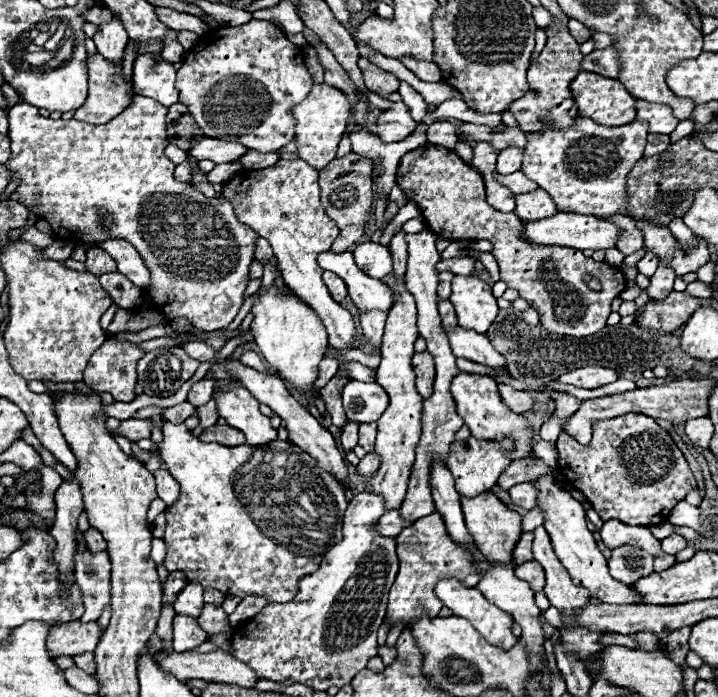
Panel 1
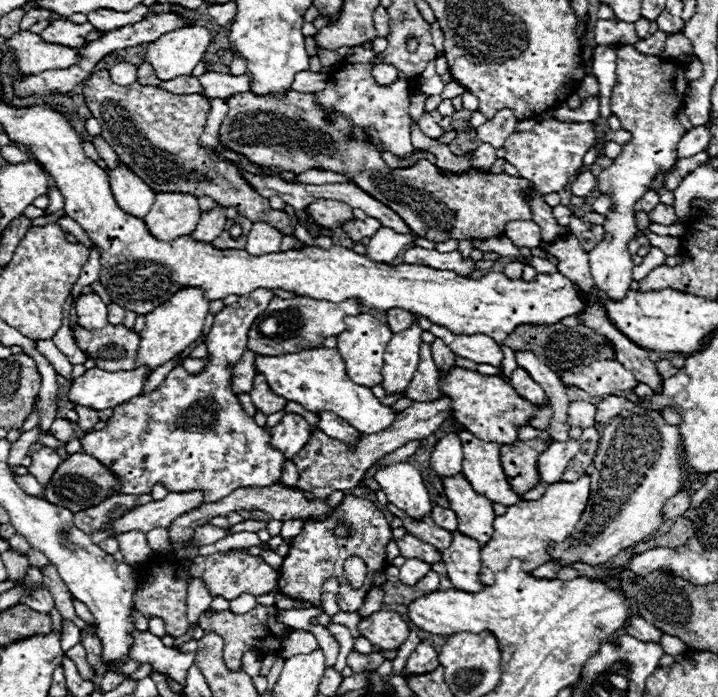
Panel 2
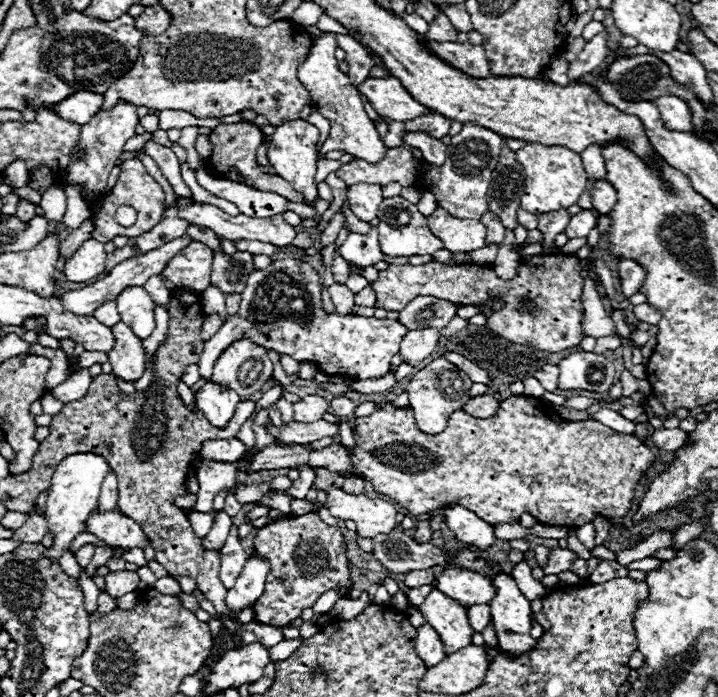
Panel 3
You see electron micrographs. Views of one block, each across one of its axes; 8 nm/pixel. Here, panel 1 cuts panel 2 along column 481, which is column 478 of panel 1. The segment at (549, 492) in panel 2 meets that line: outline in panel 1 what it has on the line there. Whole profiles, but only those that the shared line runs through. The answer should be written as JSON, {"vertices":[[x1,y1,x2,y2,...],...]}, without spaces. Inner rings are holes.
{"vertices":[[438,512,424,516,420,520,416,520,410,528,404,528,398,536,396,536,396,550,398,550,398,558,400,558,400,570,398,570,398,578,390,588,388,594,388,610,386,610,386,624,390,628,394,628,396,624,412,624,416,622,420,616,428,614,432,618,438,616,438,612,442,610,442,602,434,596,434,586,444,580,444,578,458,578,464,586,476,586,480,576,478,570,474,568,474,560,472,556,468,556,468,552,460,546,456,546,446,530,444,530,444,522,442,516]]}

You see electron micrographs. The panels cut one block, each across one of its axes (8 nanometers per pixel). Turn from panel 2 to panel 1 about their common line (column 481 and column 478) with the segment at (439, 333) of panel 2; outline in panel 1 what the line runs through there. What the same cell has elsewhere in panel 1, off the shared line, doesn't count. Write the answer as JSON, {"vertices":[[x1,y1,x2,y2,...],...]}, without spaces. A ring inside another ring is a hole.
{"vertices":[[460,326,454,330,444,328,444,332,448,336,450,348,456,358,468,358,484,366,506,366,504,356,494,350,494,346,484,334,478,334]]}

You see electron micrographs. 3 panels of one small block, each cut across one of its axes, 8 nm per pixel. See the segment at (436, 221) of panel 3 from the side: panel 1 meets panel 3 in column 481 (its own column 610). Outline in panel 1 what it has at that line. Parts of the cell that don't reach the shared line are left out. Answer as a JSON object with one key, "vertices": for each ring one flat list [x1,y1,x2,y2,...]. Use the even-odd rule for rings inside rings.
{"vertices":[[556,212,556,216,524,224,524,240,534,242,534,244,542,244,542,246,568,246,568,248,576,248,576,250,614,248,620,234,622,234,622,230,608,220,602,220,596,216,572,214,572,212]]}

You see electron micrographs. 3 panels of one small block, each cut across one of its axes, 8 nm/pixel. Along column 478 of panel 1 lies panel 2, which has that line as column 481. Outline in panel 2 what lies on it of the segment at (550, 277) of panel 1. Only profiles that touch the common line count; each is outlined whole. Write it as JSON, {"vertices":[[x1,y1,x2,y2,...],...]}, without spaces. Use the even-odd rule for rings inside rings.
{"vertices":[[290,90,284,100,276,100,242,92,228,98,228,114,218,130,218,142,260,166,278,166,296,174,312,168,352,174,354,184,390,206,418,236,436,244,450,238,498,238,508,220,530,220,532,216,524,196,524,190,532,188,532,184,524,178,490,172,444,176,428,160,420,160,412,168,390,170,380,152,364,142,364,134,358,128,352,130,342,116,328,124,324,116,314,104,314,94]]}

